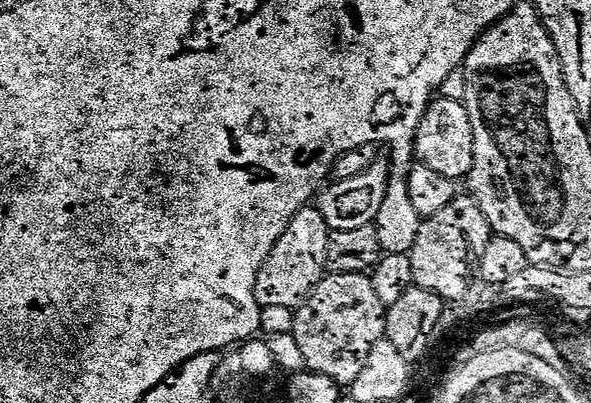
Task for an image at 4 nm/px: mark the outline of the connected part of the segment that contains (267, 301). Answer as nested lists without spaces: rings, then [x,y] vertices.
[[[304,206],[294,214],[288,229],[284,229],[280,241],[276,241],[272,253],[268,253],[268,257],[258,274],[254,292],[259,307],[263,309],[287,309],[286,307],[297,309],[301,307],[304,300],[314,292],[318,282],[327,274],[326,262],[328,261],[328,237],[330,232],[331,229],[324,221],[321,213],[318,212],[317,206]]]

